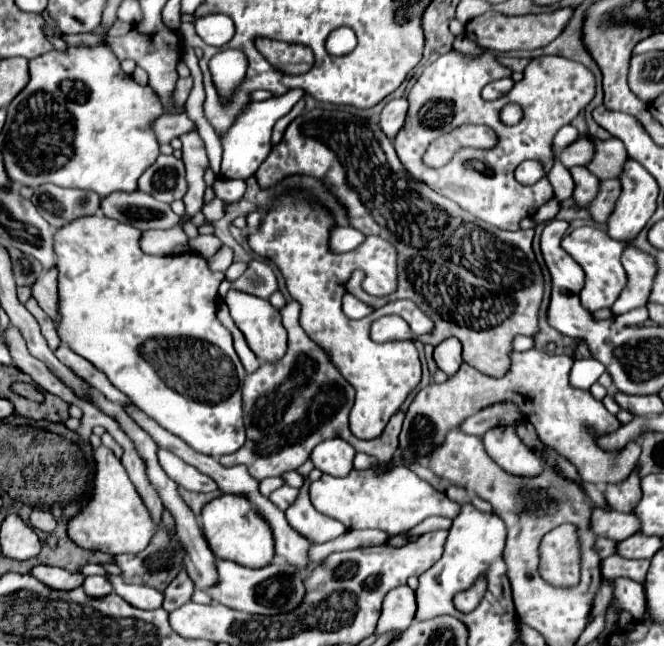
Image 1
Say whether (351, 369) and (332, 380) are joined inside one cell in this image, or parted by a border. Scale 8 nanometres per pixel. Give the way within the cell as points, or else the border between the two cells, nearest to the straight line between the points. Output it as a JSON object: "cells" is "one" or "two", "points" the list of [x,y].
{"cells":"two","points":[[306,333],[328,352],[332,363],[355,389],[354,406],[349,414],[349,428],[351,432]]}

